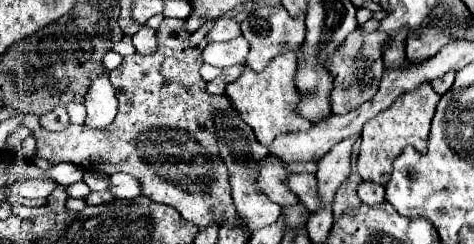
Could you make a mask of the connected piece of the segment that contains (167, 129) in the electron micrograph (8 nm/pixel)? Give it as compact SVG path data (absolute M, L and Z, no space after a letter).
M164 18L158 28L158 42L160 48L156 54L126 56L124 62L110 72L110 82L116 90L120 106L116 120L108 130L92 130L88 126L76 124L70 124L60 132L40 128L38 132L34 132L36 156L46 158L50 164L72 162L84 168L86 172L90 170L106 176L114 172L132 174L142 182L144 196L148 196L152 202L174 206L184 216L184 220L194 222L198 228L204 228L210 222L236 222L238 216L230 194L228 170L218 154L214 124L214 116L226 110L234 110L234 104L228 96L212 96L206 92L206 80L198 74L200 66L204 64L204 58L198 46L190 42L190 34L184 30L184 20Z

